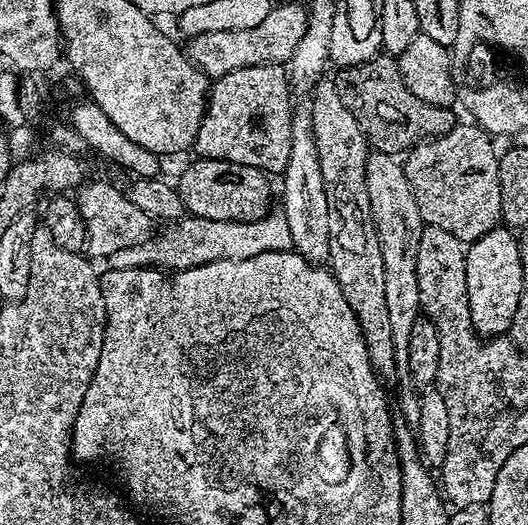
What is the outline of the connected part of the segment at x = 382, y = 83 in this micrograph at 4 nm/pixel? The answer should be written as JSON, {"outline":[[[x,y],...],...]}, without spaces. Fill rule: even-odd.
{"outline":[[[381,52],[361,66],[346,66],[335,72],[338,96],[342,104],[350,108],[354,120],[358,120],[373,151],[400,156],[419,142],[450,132],[458,124],[455,109],[426,104],[426,100],[418,100],[418,96],[402,84],[402,72],[391,54]]]}

